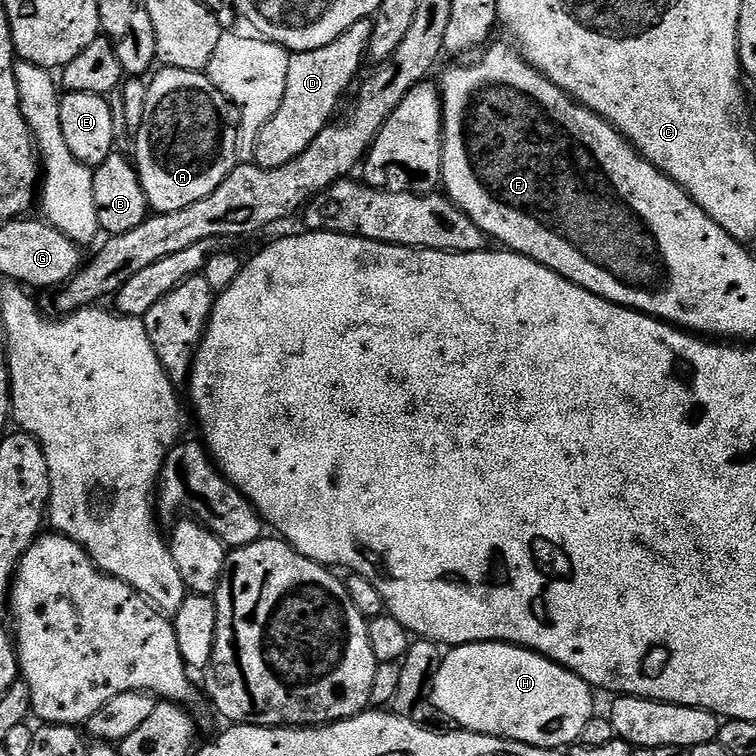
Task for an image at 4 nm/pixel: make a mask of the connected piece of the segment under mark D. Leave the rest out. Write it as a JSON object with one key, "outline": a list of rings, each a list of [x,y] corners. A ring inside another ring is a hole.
{"outline":[[[371,19],[354,22],[346,34],[334,38],[330,46],[318,46],[318,50],[293,52],[288,57],[286,70],[286,94],[282,98],[282,106],[278,106],[278,114],[260,131],[256,139],[256,155],[254,162],[260,168],[277,168],[286,166],[302,150],[322,134],[322,130],[333,123],[336,107],[340,99],[348,92],[352,83],[357,83],[356,75],[360,72],[360,63],[369,55],[372,42]]]}

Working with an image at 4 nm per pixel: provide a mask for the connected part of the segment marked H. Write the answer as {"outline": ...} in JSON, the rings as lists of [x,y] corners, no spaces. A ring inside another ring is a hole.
{"outline":[[[457,644],[444,652],[444,661],[432,683],[430,704],[448,720],[453,720],[457,729],[477,732],[483,736],[501,736],[519,744],[535,748],[567,749],[577,743],[586,730],[586,722],[594,715],[592,709],[594,690],[585,680],[570,670],[547,660],[531,648],[515,644]]]}

